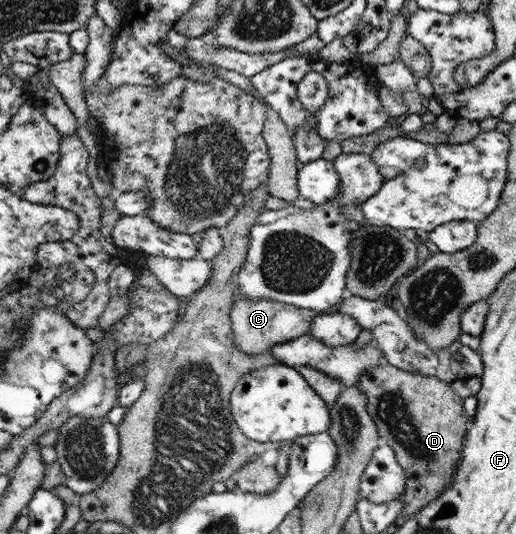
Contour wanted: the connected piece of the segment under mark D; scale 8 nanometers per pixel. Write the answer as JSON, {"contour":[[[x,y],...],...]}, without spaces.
{"contour":[[[389,365],[372,367],[368,372],[361,373],[358,387],[367,397],[367,410],[377,426],[380,441],[393,449],[397,462],[405,471],[406,490],[403,495],[405,504],[400,515],[413,516],[429,502],[441,497],[441,493],[445,493],[445,489],[449,489],[451,482],[454,482],[458,466],[462,461],[463,441],[471,421],[464,411],[464,399],[454,391],[453,385],[445,381],[408,373]]]}

